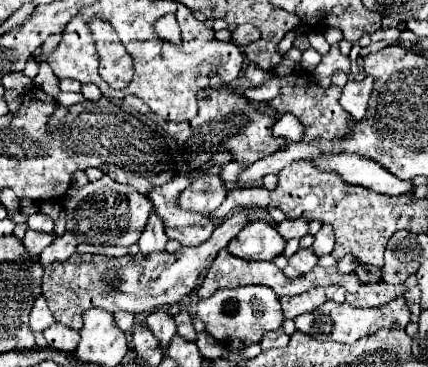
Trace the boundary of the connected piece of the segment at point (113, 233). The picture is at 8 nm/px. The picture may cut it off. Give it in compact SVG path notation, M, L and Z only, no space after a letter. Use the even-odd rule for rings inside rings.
M108 175L86 187L64 195L62 209L66 215L66 231L76 235L78 243L88 245L122 245L128 247L140 239L152 213L152 201L130 185L122 185Z

